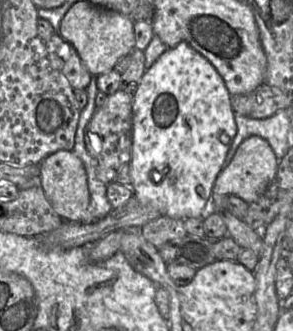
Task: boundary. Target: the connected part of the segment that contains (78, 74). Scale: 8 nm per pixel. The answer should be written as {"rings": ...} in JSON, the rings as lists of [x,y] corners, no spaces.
{"rings":[[[57,33],[45,43],[52,66],[67,78],[74,90],[87,89],[92,74],[75,47]]]}

